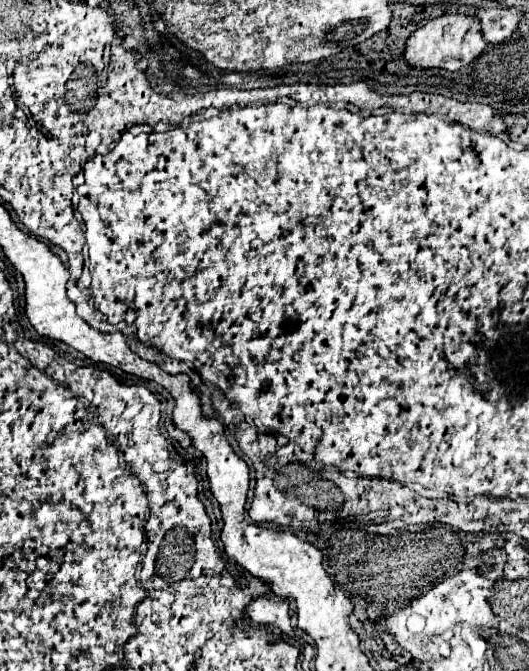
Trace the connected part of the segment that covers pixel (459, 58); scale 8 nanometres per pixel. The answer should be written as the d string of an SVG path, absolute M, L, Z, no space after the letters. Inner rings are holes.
M445 14L445 16L433 18L409 36L405 44L403 60L411 68L423 68L423 70L443 68L443 70L455 72L465 64L469 64L471 60L475 60L485 50L487 42L481 36L479 28L481 28L479 22L473 16L465 16L465 14Z

